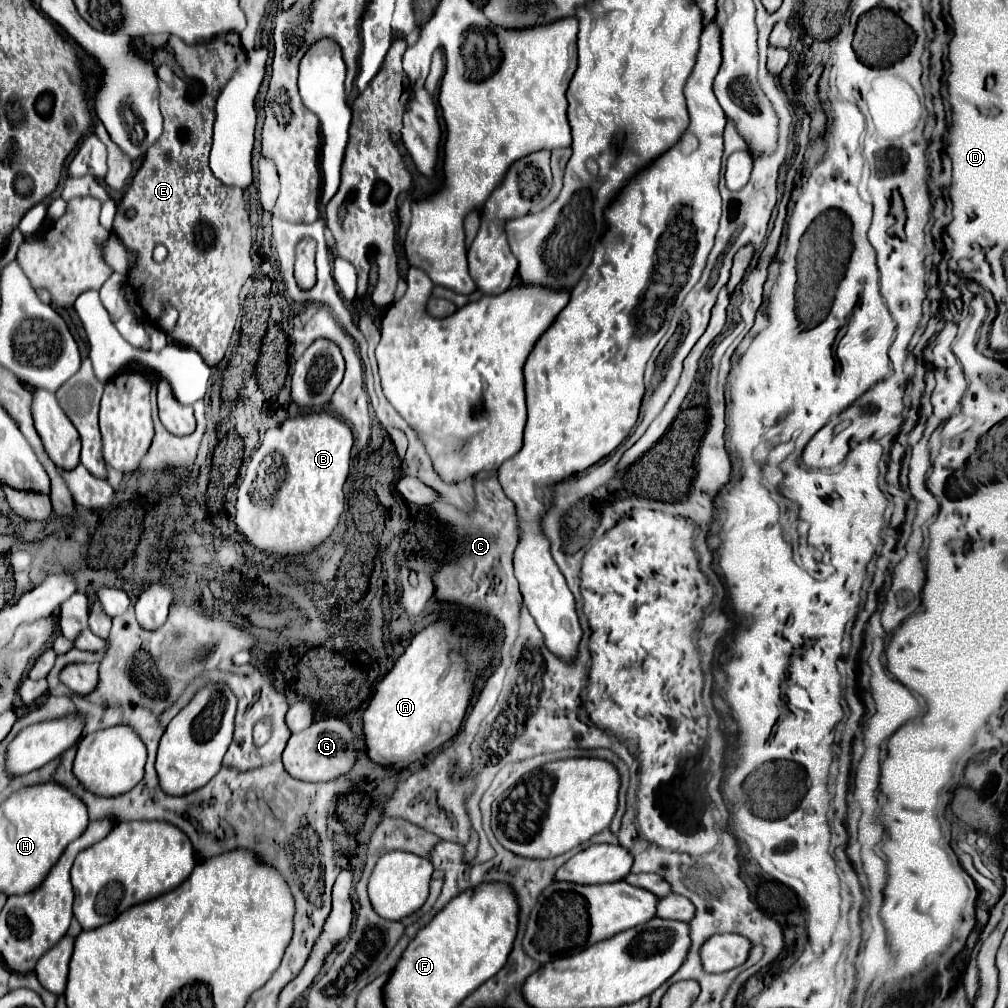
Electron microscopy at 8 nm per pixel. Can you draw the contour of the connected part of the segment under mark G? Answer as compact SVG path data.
M320 718L304 732L292 734L288 746L282 754L284 768L290 772L292 778L304 782L330 782L340 776L346 776L358 760L360 740L352 732L352 728L342 722L340 718Z

